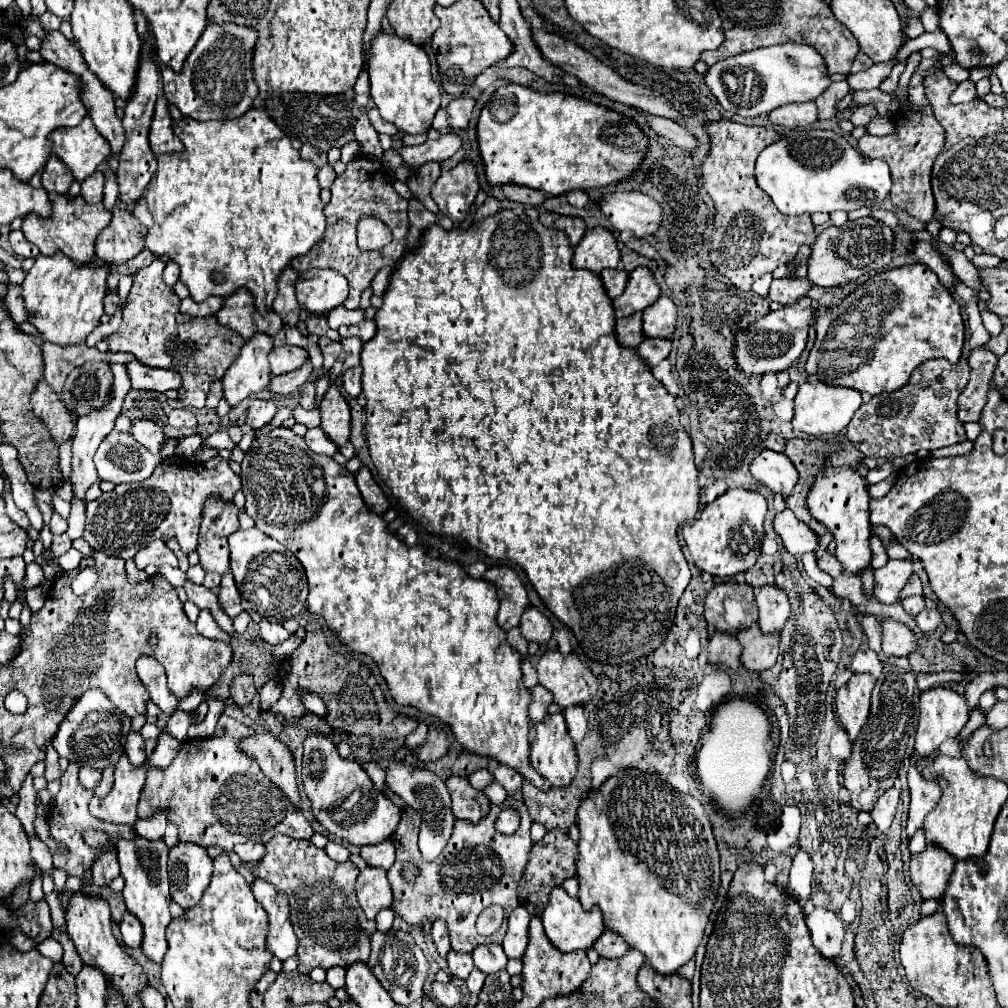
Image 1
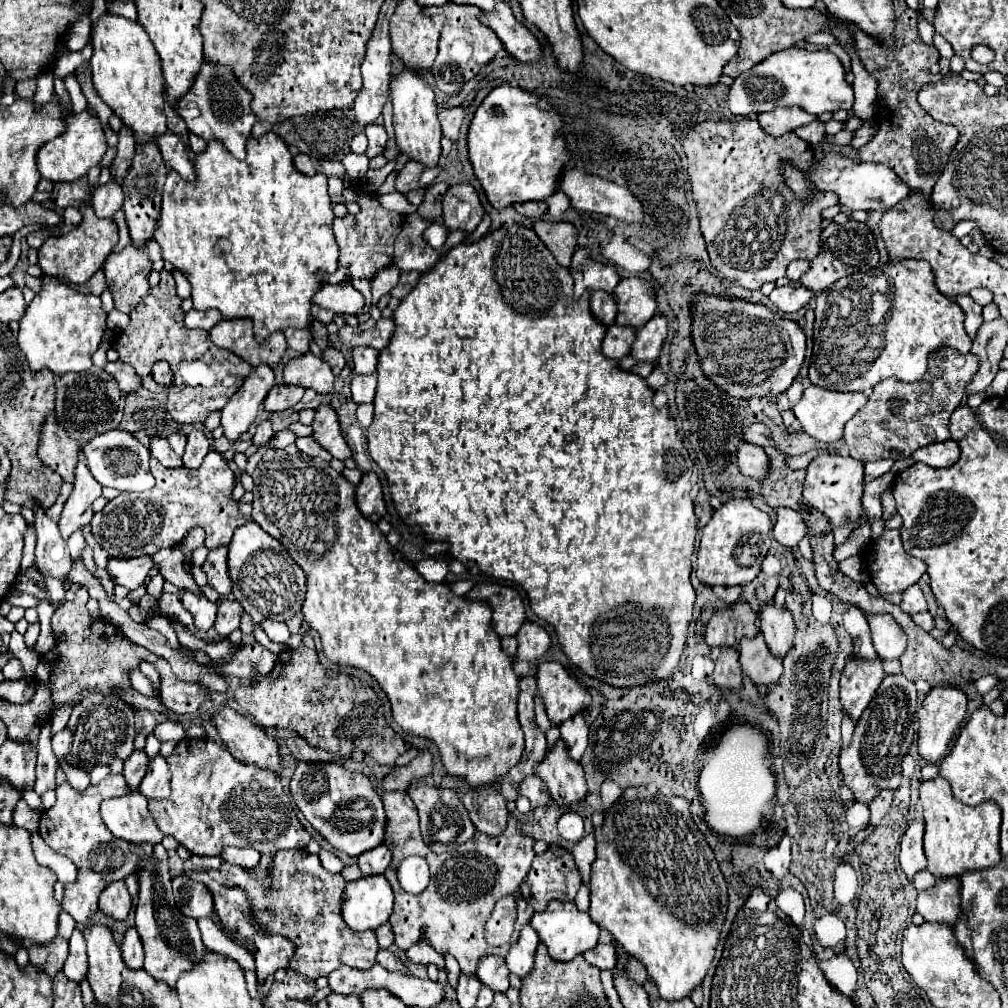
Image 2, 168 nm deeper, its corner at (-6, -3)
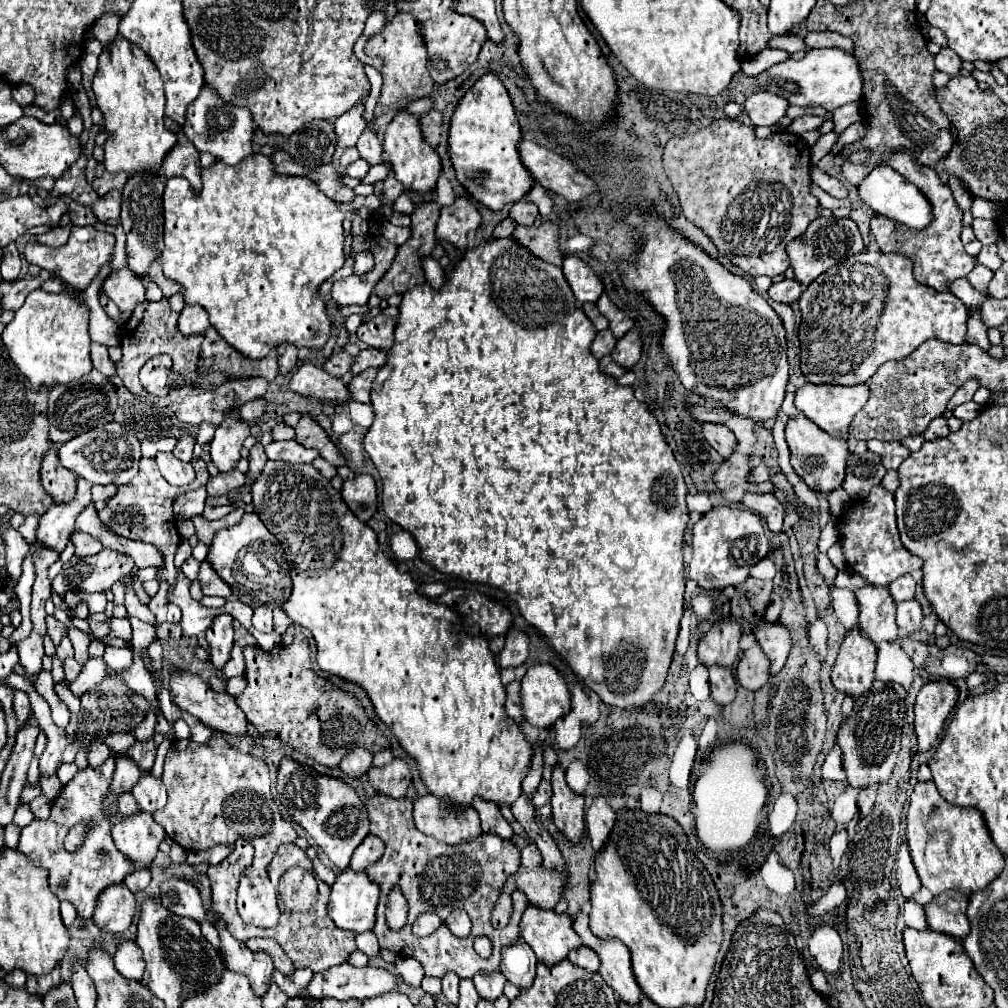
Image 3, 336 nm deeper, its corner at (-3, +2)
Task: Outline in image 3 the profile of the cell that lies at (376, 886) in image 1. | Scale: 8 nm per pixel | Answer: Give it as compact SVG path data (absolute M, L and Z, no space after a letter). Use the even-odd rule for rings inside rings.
M347 868L331 886L329 916L339 928L361 934L375 926L377 904L379 884L375 884L367 872L351 872L351 868Z

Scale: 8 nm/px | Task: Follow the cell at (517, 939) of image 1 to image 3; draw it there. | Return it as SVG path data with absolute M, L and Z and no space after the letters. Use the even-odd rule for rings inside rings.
M517 940L515 944L503 948L501 958L503 958L501 972L509 982L513 982L521 990L527 988L529 984L533 984L537 956L525 940Z

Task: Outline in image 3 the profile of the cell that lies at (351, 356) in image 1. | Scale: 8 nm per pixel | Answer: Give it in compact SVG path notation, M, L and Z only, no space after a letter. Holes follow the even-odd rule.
M365 348L365 350L361 350L359 354L357 354L357 360L355 360L355 364L351 366L351 372L353 374L359 374L359 372L363 372L363 370L367 370L367 368L381 368L383 364L385 364L385 360L387 360L387 356L385 356L385 352L383 350L377 350L377 348Z

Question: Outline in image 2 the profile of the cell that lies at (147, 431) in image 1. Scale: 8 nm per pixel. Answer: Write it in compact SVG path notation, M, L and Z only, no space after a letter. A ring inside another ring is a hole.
M154 437L152 443L150 443L150 453L152 453L152 457L156 457L156 459L158 459L164 467L168 467L168 469L182 467L182 459L170 449L170 445L168 445L166 439Z

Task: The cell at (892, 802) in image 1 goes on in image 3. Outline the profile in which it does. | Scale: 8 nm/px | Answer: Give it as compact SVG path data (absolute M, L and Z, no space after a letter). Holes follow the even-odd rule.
M867 786L867 788L863 788L863 790L859 792L859 800L857 800L857 804L859 804L861 816L867 816L867 814L873 810L873 806L875 806L875 798L877 798L877 786Z

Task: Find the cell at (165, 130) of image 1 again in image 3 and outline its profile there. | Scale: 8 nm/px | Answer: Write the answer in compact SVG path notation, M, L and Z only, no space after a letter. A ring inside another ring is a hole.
M169 122L167 124L169 130L175 132L177 136L177 142L175 146L171 148L171 152L167 152L165 160L163 160L163 166L161 166L161 174L165 178L173 178L173 176L183 176L189 180L191 188L199 192L201 188L201 166L199 166L199 152L191 146L191 142L183 136L183 130L179 124L175 122Z

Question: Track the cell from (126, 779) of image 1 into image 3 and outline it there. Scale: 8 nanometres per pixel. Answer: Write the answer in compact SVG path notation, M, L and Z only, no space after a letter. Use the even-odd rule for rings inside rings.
M139 810L133 816L123 816L119 822L111 828L115 846L131 860L135 860L137 866L149 864L155 854L161 840L165 840L165 830L153 820L151 814Z

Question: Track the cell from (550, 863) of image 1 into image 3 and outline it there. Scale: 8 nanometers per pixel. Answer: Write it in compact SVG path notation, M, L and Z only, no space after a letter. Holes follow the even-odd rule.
M533 866L533 868L519 868L515 874L515 884L521 892L527 894L529 902L541 908L555 908L565 892L565 874L555 868Z

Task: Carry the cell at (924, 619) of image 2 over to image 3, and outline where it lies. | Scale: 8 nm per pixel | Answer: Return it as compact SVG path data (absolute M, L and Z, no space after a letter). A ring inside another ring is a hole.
M917 600L897 604L897 624L901 628L901 634L913 634L921 630L921 622L923 622L923 610Z

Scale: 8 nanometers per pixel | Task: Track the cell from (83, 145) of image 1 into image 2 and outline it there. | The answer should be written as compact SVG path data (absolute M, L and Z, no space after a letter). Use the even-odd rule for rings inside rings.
M82 111L82 113L74 113L74 115L66 117L64 133L58 135L56 139L44 143L38 149L36 165L38 165L40 177L44 177L52 183L70 183L70 181L84 177L90 167L96 167L102 161L106 149L108 149L108 145L106 145L106 137L100 127L100 121L92 115L88 115L86 111Z

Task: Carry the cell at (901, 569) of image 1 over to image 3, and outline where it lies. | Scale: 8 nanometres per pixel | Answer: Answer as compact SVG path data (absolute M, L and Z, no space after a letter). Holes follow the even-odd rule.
M875 486L869 498L857 502L839 522L843 556L853 572L861 574L875 586L889 586L903 574L913 570L921 570L923 560L907 552L899 540L897 524L895 524L895 502L893 494L885 492L881 486Z

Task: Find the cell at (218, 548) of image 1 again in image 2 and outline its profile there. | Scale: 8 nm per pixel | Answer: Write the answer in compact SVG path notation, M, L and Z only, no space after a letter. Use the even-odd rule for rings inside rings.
M226 547L214 549L208 553L208 559L202 565L202 569L208 577L208 585L212 589L216 589L216 593L220 597L226 597L232 591L232 581L228 577L228 567L226 567L226 555L228 555Z

